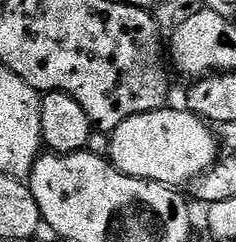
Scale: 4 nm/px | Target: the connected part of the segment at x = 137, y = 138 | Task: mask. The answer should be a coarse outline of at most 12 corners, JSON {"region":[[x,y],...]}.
{"region":[[173,107],[135,114],[109,136],[131,178],[170,186],[219,159],[214,129]]}

